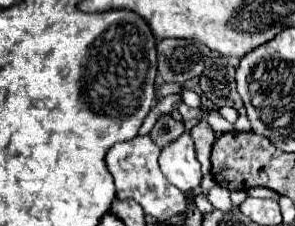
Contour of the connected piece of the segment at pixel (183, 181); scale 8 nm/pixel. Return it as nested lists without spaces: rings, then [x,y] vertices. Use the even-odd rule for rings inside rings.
[[[185,132],[175,142],[169,142],[167,146],[161,148],[159,166],[165,178],[179,190],[189,192],[199,186],[201,166],[195,158],[195,148],[189,132]]]

